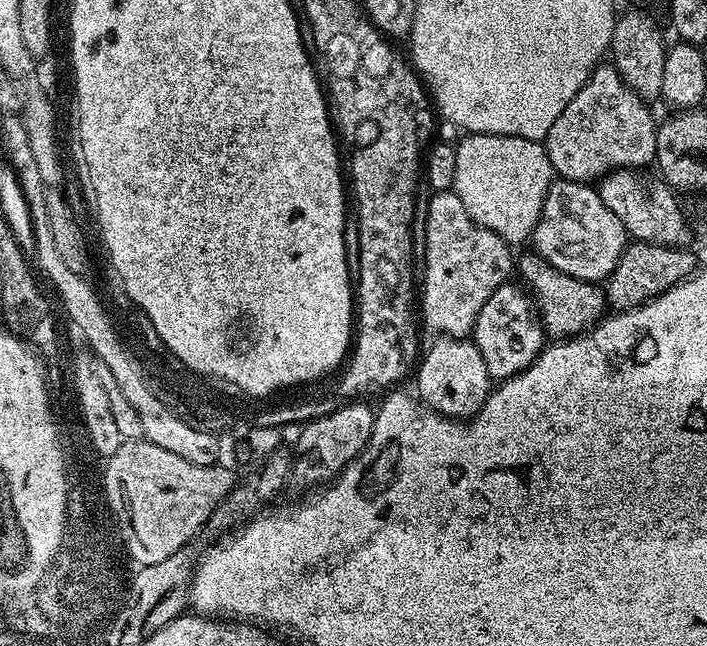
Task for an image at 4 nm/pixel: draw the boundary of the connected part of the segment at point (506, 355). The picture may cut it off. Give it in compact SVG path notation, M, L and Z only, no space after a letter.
M515 283L498 286L498 290L490 294L470 337L472 343L478 346L478 354L482 354L482 362L486 362L488 377L493 382L508 380L526 370L546 347L546 333L533 301L529 293Z

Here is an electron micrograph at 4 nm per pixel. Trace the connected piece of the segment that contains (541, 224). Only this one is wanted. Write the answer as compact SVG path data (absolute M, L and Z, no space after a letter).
M559 178L549 187L541 217L530 237L530 244L536 247L535 255L554 266L554 270L562 270L570 278L593 282L607 281L629 243L622 222L602 202L599 191L591 183Z

